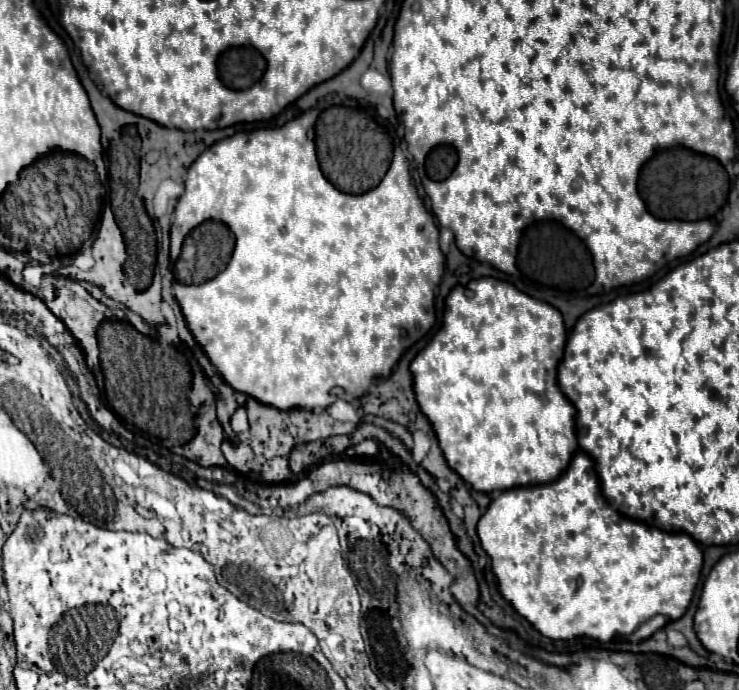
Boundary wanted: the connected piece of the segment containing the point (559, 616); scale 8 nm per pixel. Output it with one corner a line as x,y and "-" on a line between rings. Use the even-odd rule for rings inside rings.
578,452
570,466
566,468
564,476
560,476
554,482
548,484
538,484
538,486
526,486
526,488
512,488
512,490
504,490
500,492
488,506
488,510
484,512
484,516
478,520
478,538
480,544
484,548
484,552
490,556
492,560
492,572
496,576
496,584
498,584
498,592
502,594
502,598
522,616
526,618
534,630
538,630
542,636
550,638
550,640
574,640
574,638
592,638
598,640
602,644
610,642
614,636
622,636
632,644
638,644
646,638
650,638
654,632
658,632
660,628
664,628
666,624
678,620
694,594
696,582
700,578
700,570
702,570
702,550
698,548
698,544
686,536
686,534
668,534
662,532
660,528
654,526
646,526
642,522
632,522
630,518
624,518
622,514
618,514
602,496
600,492
600,484
598,484
598,474
594,468
594,462
590,460
590,456
586,456
584,452

